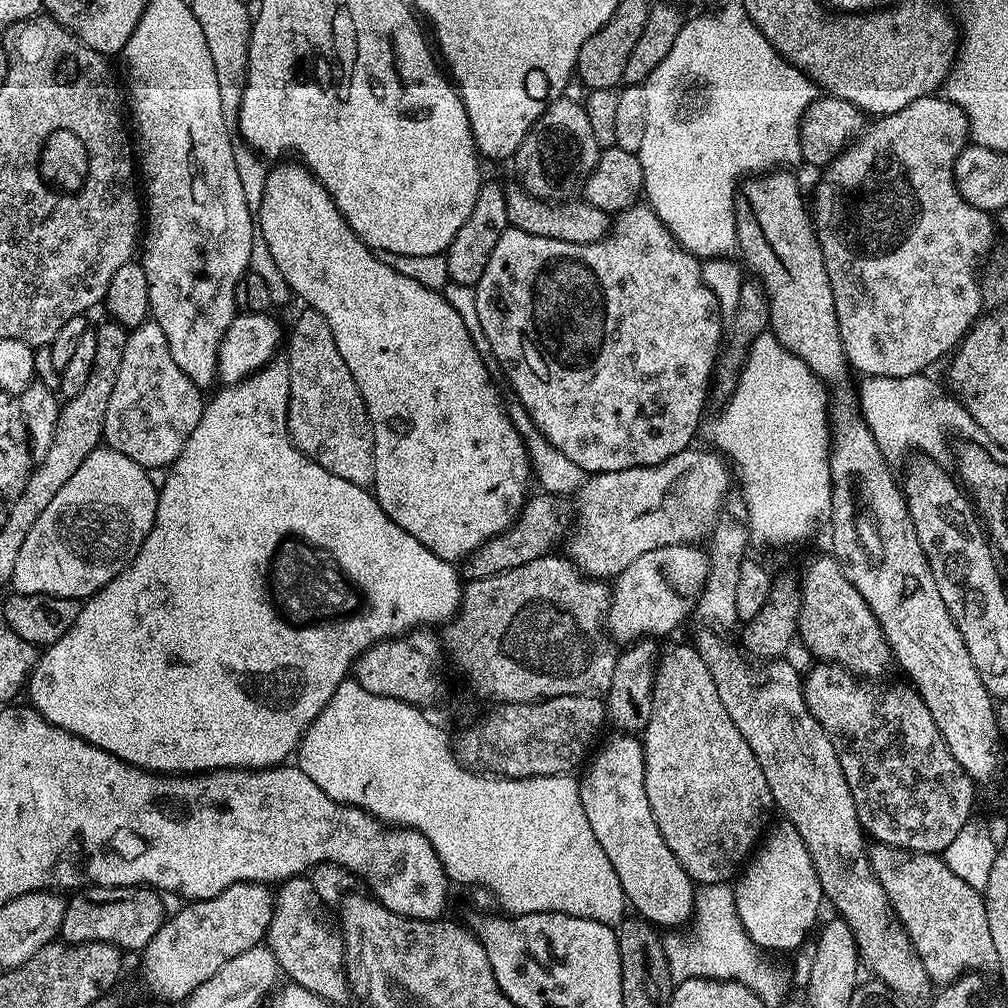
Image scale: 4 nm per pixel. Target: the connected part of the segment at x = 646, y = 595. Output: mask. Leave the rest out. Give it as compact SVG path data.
M696 544L658 546L658 550L650 550L642 554L642 558L630 562L630 566L626 566L626 570L622 570L620 575L615 577L610 588L606 627L613 641L627 646L641 638L661 638L660 636L666 635L667 632L674 631L687 616L693 615L707 577L708 554L703 547Z

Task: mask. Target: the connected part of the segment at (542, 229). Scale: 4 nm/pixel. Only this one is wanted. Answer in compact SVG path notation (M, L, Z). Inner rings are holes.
M516 182L512 185L509 183L504 193L509 225L518 230L526 230L526 234L538 234L538 238L558 238L562 242L575 244L593 244L604 239L610 231L609 213L598 210L598 206L583 198L552 203L532 195Z

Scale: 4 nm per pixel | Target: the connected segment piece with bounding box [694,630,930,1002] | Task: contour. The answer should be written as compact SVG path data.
M704 630L704 633L694 640L694 647L702 662L706 662L710 678L714 678L718 698L722 698L722 706L726 706L730 722L738 726L738 734L742 734L742 738L746 738L746 746L754 750L754 758L758 758L758 766L762 766L762 774L766 774L766 782L772 791L773 805L779 810L781 808L784 811L783 819L793 824L798 834L802 834L802 842L806 842L806 850L814 862L820 887L824 889L824 900L832 903L840 911L837 913L847 920L856 939L856 947L860 949L860 959L866 965L867 971L869 968L872 971L869 973L875 979L893 988L900 996L915 1002L919 996L927 994L928 988L930 989L928 975L918 954L912 949L904 927L892 910L886 890L882 890L872 872L866 848L864 852L866 833L860 826L854 794L846 782L846 774L842 774L842 766L838 762L838 754L830 737L822 730L814 714L810 714L810 706L806 706L801 673L783 658L760 662L753 666L733 641L732 645L720 636L723 635L719 631Z

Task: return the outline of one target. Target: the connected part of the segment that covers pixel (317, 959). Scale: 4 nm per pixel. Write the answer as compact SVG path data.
M307 875L291 876L275 889L266 946L276 955L281 973L288 976L291 983L301 984L303 988L310 990L310 994L318 994L318 998L326 998L333 1006L340 1006L350 997L350 985L344 972L344 936L340 932L340 921L337 913L328 908L331 907L318 894Z

